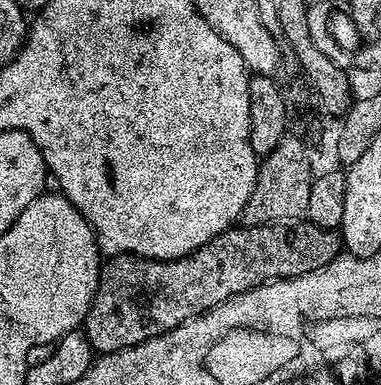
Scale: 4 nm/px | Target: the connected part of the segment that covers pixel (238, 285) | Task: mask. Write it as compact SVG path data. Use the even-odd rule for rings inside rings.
M309 219L289 220L281 224L249 224L246 226L232 226L227 228L221 234L217 234L205 246L201 246L196 252L191 252L187 256L182 256L176 260L147 260L143 256L112 256L109 262L104 263L99 269L99 286L95 289L95 297L91 303L91 308L87 312L85 321L85 335L90 342L92 349L96 353L106 354L109 352L119 352L123 348L132 348L141 342L145 342L154 336L160 336L162 332L171 332L177 326L181 326L187 320L192 320L194 316L199 316L202 312L207 312L213 306L233 298L250 288L256 288L262 284L268 284L271 280L288 280L301 274L309 274L329 262L333 258L341 255L341 236L334 228L322 228Z

